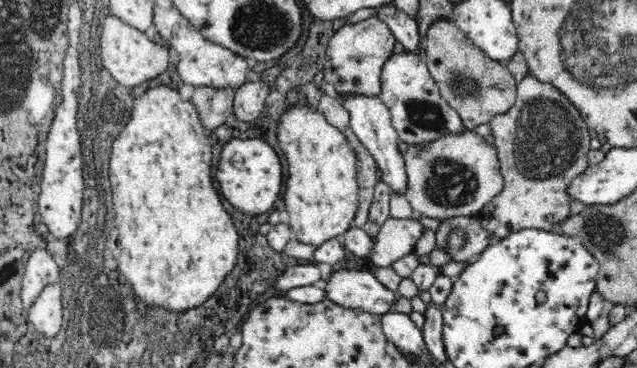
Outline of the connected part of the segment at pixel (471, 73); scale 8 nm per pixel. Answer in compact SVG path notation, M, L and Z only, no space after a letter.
M437 20L429 26L427 36L423 38L423 56L435 78L441 96L455 108L467 126L467 130L477 128L479 124L489 124L495 116L509 112L517 102L517 80L511 70L495 60L489 60L485 52L475 46L465 32L453 20Z

